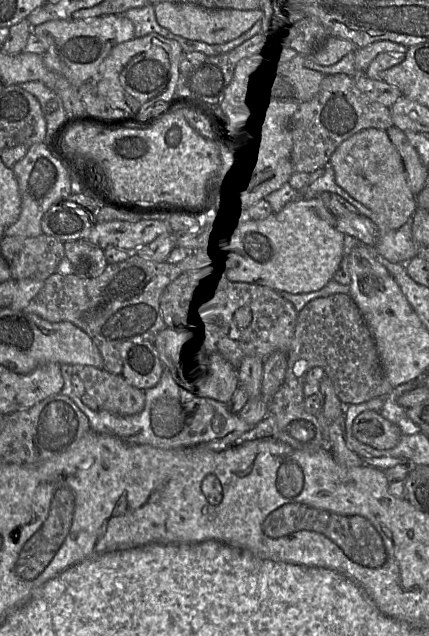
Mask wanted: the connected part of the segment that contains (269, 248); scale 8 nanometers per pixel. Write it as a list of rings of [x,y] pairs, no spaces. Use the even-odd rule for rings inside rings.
[[[320,198],[298,199],[269,218],[236,225],[210,252],[208,264],[218,267],[234,281],[269,287],[277,292],[307,294],[319,291],[331,280],[340,267],[344,255],[345,235],[336,227],[336,217]]]

